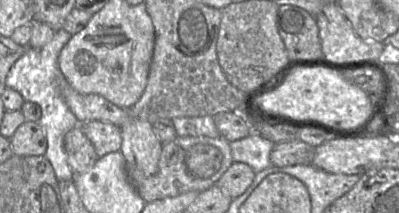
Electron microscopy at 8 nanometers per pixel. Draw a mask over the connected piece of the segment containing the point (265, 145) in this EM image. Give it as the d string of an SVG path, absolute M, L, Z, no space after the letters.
M257 133L230 142L233 161L247 164L255 174L271 166L270 153L274 145Z

